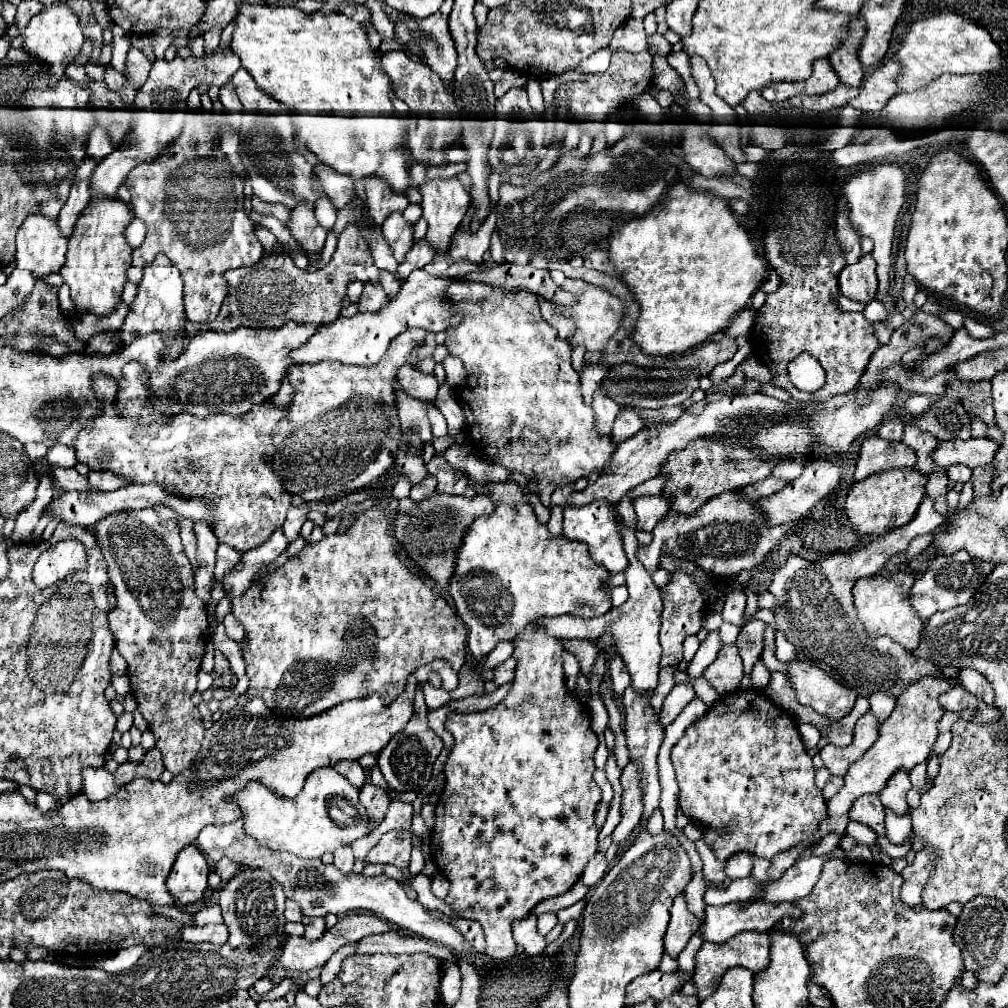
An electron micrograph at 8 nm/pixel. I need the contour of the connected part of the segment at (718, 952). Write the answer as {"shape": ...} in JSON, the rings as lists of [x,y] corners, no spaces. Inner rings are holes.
{"shape":[[[740,932],[738,936],[730,938],[724,944],[712,944],[712,942],[704,942],[702,948],[696,954],[696,970],[694,970],[694,986],[698,988],[698,1000],[708,998],[720,984],[722,974],[728,968],[734,966],[742,966],[748,968],[750,972],[760,972],[762,968],[766,968],[770,964],[770,938],[768,934],[762,932]]]}

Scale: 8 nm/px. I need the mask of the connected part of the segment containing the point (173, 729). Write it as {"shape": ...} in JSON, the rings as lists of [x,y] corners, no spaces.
{"shape":[[[146,508],[112,514],[98,522],[92,530],[96,532],[98,546],[108,562],[110,580],[116,588],[116,608],[108,616],[110,630],[116,636],[116,648],[128,664],[128,678],[138,702],[138,710],[156,738],[156,748],[162,752],[162,762],[166,770],[178,774],[196,758],[202,742],[200,714],[190,698],[196,692],[196,676],[210,628],[206,606],[194,594],[194,570],[184,554],[178,524],[166,522],[154,510]]]}

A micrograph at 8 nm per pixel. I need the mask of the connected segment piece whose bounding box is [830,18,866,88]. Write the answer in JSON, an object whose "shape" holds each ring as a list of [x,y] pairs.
{"shape":[[[862,18],[854,20],[850,24],[850,34],[846,42],[830,54],[830,62],[840,76],[840,82],[856,88],[862,84],[862,78],[864,78],[864,68],[862,68],[862,62],[858,60],[858,44],[862,44],[864,30],[866,30],[866,24],[862,24]]]}

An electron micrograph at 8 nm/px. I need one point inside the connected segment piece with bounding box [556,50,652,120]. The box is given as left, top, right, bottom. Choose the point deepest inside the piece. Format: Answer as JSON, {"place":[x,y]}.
{"place":[595,98]}

